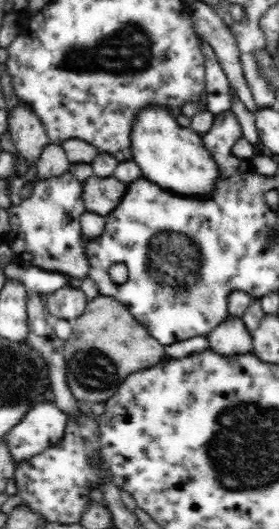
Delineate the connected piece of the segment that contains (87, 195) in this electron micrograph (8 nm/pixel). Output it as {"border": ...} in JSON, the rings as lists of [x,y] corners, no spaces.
{"border":[[[94,175],[85,179],[82,187],[82,200],[86,212],[104,217],[120,205],[128,191],[127,184],[114,179],[113,175],[107,178]]]}

